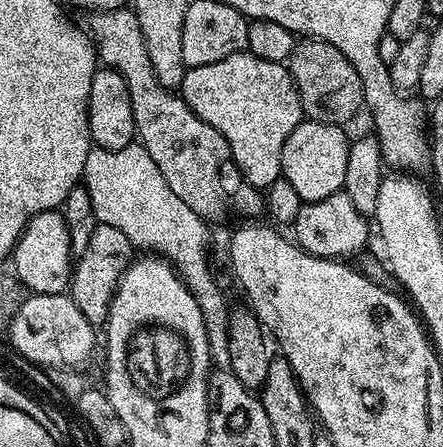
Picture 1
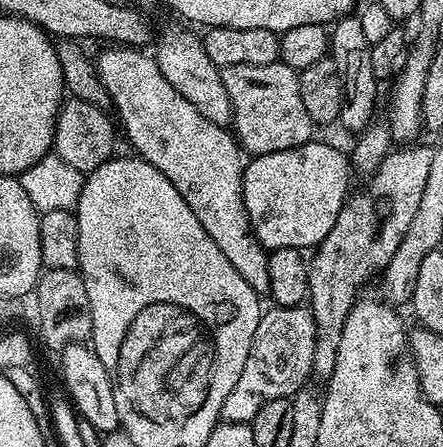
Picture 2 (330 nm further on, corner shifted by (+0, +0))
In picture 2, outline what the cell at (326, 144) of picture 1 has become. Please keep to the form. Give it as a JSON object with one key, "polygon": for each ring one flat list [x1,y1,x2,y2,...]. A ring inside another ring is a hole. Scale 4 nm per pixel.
{"polygon":[[313,138,307,144,291,148,290,150,278,150,274,154,266,154,265,156,253,156,245,163,244,166,244,201,246,202,246,214,248,221,252,227,252,233,258,238,258,242,266,250,274,248,298,248,301,250,315,249,326,238,326,234,330,234,330,229,334,226,334,222,338,222,338,214,342,210,344,201,350,195,350,187,348,188,348,168,350,172,350,160,347,155,344,156,332,144,323,144,319,138]]}

